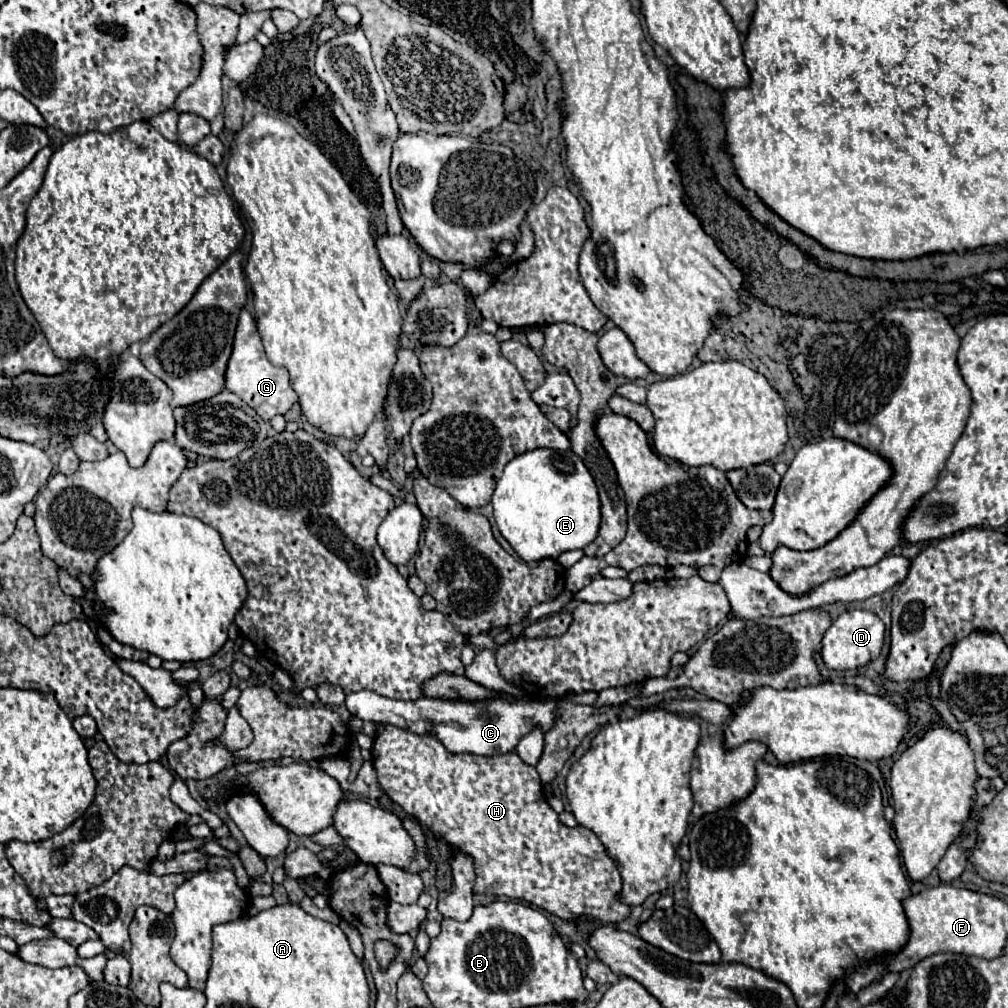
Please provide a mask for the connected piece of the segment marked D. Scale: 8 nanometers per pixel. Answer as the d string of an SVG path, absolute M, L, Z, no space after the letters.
M846 610L842 616L834 620L828 632L822 638L822 660L832 670L852 670L870 664L876 660L884 646L884 622L868 610Z

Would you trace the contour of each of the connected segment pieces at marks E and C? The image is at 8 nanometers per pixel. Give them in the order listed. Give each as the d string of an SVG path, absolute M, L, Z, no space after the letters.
M536 448L510 460L500 480L496 482L492 506L500 534L508 540L508 544L524 562L538 562L544 558L556 560L568 550L584 548L596 538L600 526L600 500L594 478L590 476L580 456L576 456L572 450L556 452L550 448Z
M372 690L350 692L346 696L346 708L352 716L368 722L384 722L394 724L398 728L412 730L416 734L436 732L440 742L450 752L468 752L468 754L506 754L516 748L520 738L524 738L532 726L542 726L546 732L554 724L554 708L556 700L546 702L512 702L506 696L482 702L452 702L452 700L436 700L436 698L420 698L416 702L390 700L378 696Z

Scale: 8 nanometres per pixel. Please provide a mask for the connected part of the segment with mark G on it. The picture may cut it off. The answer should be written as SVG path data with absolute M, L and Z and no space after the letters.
M242 308L240 318L238 318L238 328L234 334L234 344L232 344L232 356L226 366L224 388L238 394L250 408L258 412L258 416L264 422L270 422L270 418L274 418L276 414L286 414L294 404L298 404L298 396L290 386L288 370L270 364L270 360L266 358L260 334L256 330L256 322L246 308Z

